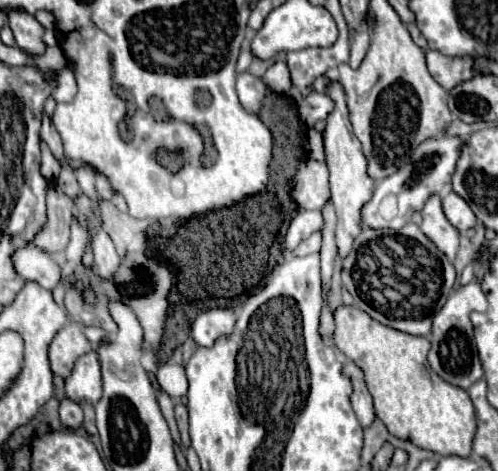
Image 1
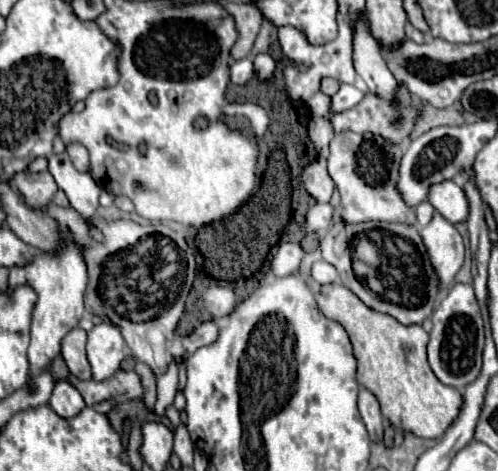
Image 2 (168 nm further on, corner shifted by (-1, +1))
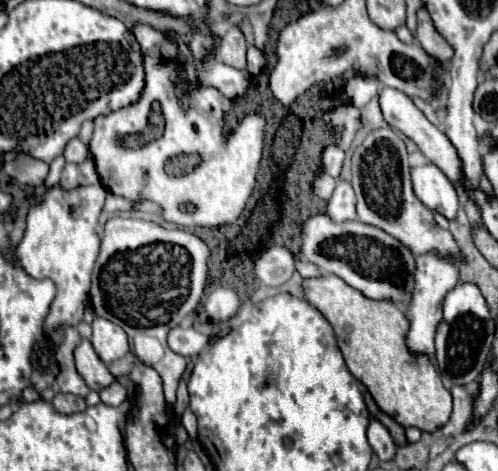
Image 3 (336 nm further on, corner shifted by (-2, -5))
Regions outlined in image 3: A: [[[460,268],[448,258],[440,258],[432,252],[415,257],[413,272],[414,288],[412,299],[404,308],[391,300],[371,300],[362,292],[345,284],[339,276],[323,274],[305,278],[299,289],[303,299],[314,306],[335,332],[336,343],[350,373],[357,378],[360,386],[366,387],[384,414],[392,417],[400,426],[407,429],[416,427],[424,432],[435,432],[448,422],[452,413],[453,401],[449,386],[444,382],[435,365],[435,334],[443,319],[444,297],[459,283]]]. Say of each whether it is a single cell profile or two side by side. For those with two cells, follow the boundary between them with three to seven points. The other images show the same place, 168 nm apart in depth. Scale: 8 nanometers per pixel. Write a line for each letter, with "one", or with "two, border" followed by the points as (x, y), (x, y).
A: two, border (404, 308), (408, 323), (404, 338), (406, 347), (415, 355), (426, 355), (434, 363)

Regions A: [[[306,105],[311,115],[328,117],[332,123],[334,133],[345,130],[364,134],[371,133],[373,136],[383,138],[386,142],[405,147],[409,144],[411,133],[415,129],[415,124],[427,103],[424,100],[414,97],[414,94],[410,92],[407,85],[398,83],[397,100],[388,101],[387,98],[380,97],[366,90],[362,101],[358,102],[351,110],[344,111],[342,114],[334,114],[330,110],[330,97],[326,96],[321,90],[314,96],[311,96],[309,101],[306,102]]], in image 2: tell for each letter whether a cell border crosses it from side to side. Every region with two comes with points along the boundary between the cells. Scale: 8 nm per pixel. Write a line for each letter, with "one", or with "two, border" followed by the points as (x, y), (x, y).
A: one

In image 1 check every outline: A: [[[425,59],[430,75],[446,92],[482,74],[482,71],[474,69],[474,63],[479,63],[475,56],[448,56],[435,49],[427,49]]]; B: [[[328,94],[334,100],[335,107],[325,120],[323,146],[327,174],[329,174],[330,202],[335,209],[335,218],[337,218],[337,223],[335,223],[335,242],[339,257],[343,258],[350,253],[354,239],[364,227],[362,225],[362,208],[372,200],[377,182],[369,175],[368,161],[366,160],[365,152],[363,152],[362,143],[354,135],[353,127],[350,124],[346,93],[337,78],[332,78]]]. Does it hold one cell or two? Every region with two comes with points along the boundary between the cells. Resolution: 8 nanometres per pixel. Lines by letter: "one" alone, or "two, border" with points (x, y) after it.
A: one
B: one

